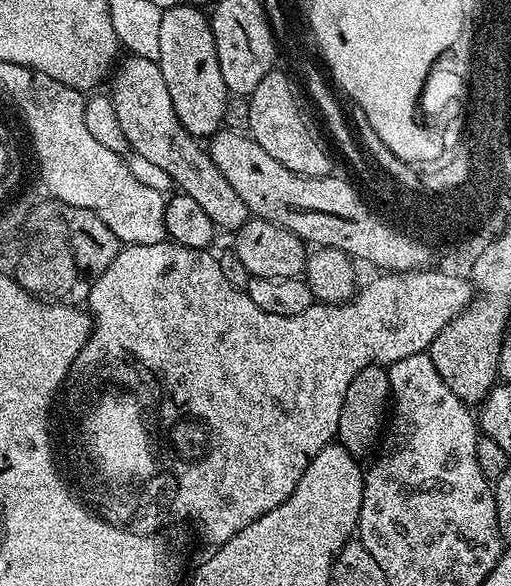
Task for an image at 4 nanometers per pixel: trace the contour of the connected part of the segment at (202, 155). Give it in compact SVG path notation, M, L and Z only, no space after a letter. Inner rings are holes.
M133 55L127 56L113 70L114 86L108 90L108 96L116 107L116 115L120 118L120 128L124 131L124 139L128 139L133 152L144 155L148 163L168 171L171 182L181 192L187 193L206 214L208 219L219 230L238 230L245 221L251 220L249 207L232 191L232 187L220 169L212 163L209 152L202 149L199 142L176 119L176 107L172 107L172 95L168 95L168 83L164 83L164 75L157 61Z

